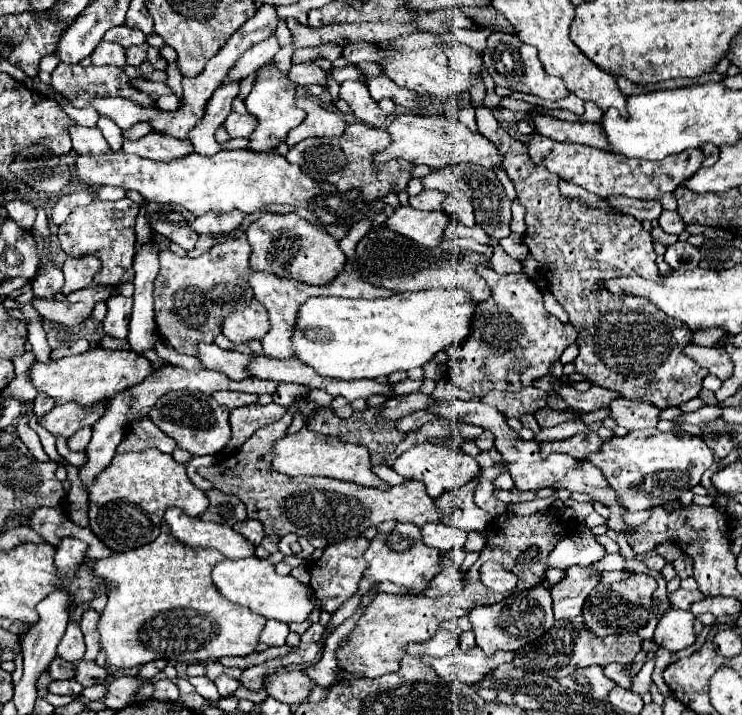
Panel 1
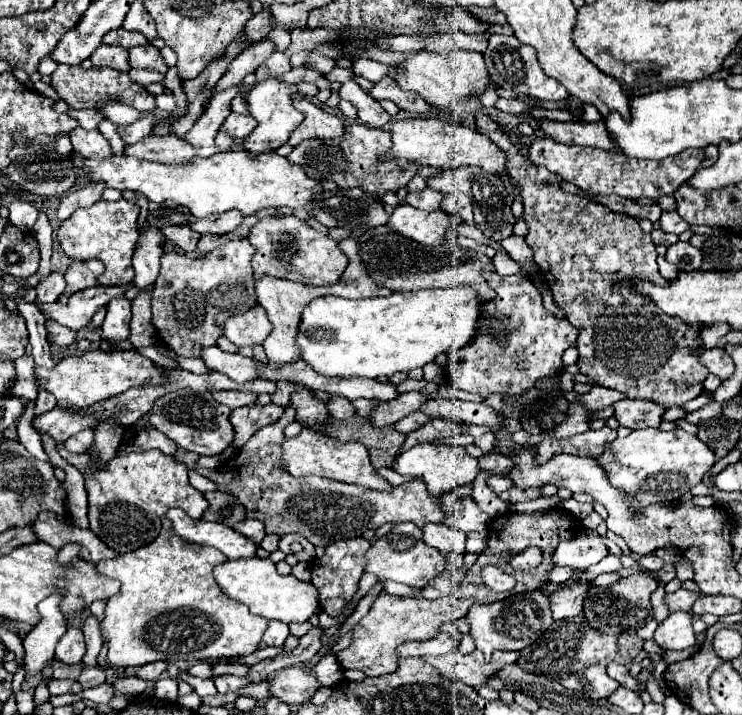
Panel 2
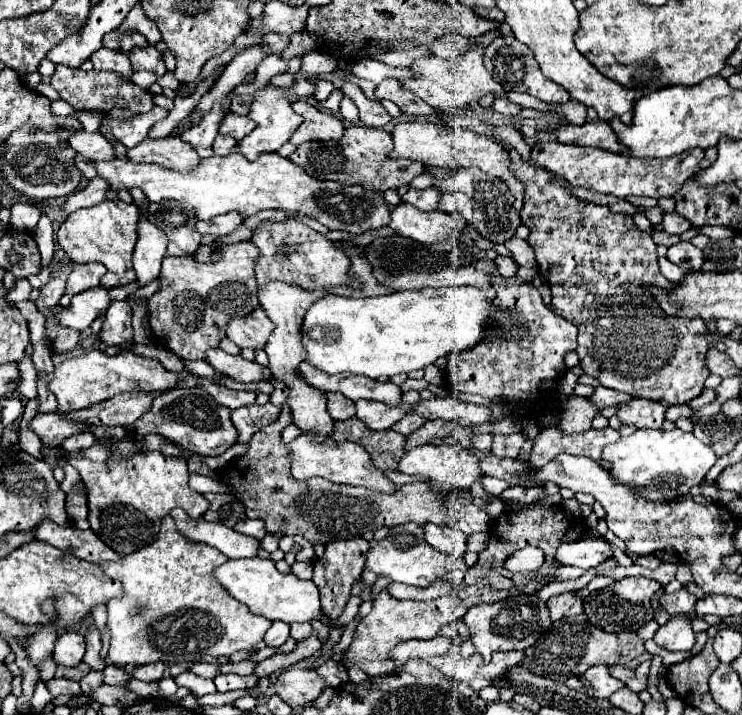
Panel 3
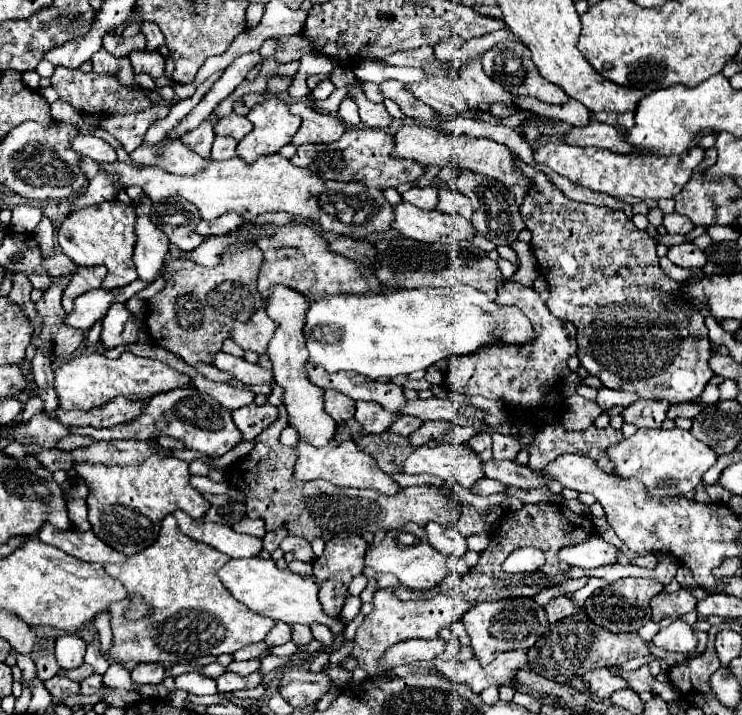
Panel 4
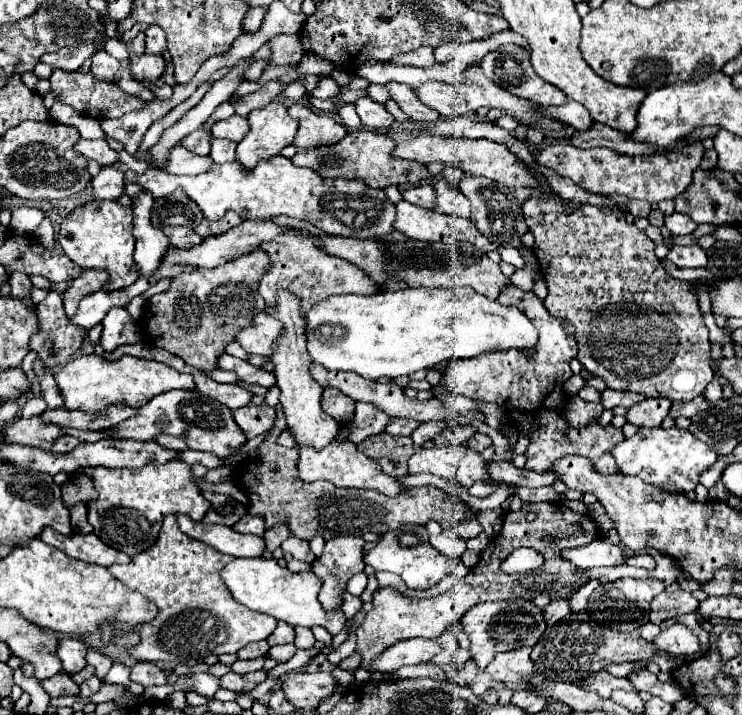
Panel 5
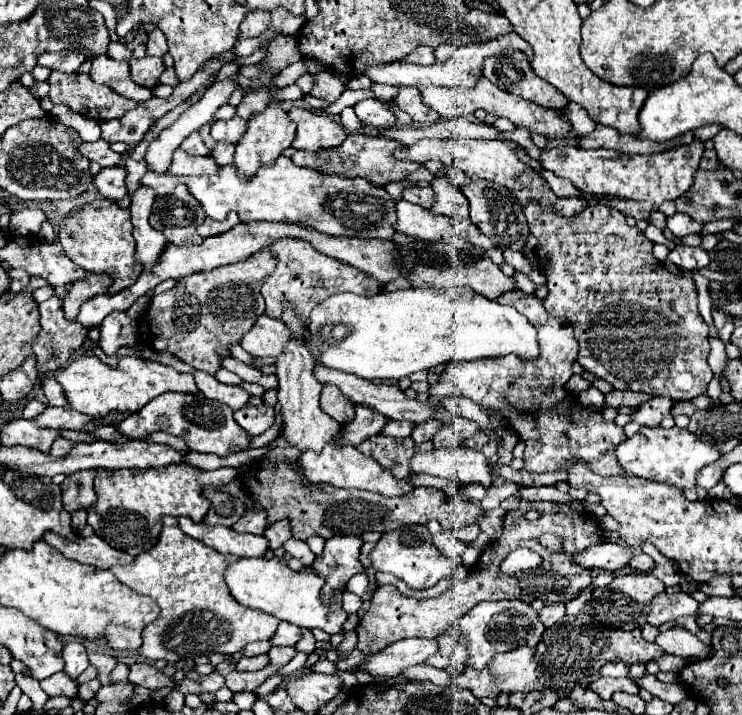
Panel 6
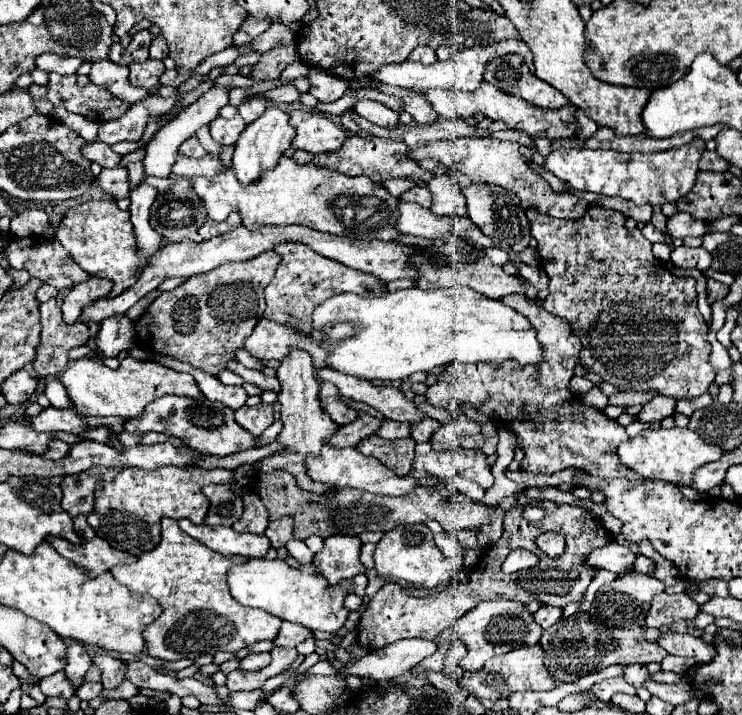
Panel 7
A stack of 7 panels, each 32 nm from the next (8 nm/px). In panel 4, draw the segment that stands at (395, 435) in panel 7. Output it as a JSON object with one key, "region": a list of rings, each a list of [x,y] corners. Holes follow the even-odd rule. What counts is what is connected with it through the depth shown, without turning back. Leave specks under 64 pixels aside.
{"region":[[[400,416],[392,426],[390,426],[390,432],[396,432],[400,436],[410,436],[416,428],[420,428],[422,420],[416,418],[416,416]]]}

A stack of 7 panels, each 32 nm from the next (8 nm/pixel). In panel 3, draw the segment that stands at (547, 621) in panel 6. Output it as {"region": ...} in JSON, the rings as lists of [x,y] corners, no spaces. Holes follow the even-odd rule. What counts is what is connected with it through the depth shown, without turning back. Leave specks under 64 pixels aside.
{"region":[[[570,590],[570,592],[562,592],[558,596],[552,596],[548,600],[548,608],[550,608],[550,616],[552,620],[560,620],[560,618],[570,618],[576,614],[582,614],[582,598],[578,596],[580,590]]]}

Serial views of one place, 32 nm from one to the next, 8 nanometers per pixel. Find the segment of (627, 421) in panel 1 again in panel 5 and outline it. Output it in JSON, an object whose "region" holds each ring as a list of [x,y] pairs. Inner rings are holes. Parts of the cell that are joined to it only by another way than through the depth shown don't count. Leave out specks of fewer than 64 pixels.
{"region":[[[648,398],[648,400],[642,400],[642,402],[634,404],[632,408],[628,408],[626,418],[630,424],[636,424],[636,426],[658,428],[662,424],[662,420],[668,416],[670,406],[672,406],[670,400],[664,400],[664,398],[650,400]]]}

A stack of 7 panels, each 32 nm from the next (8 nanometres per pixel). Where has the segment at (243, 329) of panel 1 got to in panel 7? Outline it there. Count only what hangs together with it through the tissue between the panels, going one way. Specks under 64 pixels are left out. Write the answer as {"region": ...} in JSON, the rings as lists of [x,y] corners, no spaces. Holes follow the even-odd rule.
{"region":[[[260,318],[252,334],[244,340],[244,348],[260,360],[282,360],[288,354],[290,346],[298,346],[310,352],[314,360],[314,368],[326,366],[324,350],[312,344],[312,338],[296,334],[292,332],[292,328],[286,328],[284,324],[278,324],[268,318]]]}

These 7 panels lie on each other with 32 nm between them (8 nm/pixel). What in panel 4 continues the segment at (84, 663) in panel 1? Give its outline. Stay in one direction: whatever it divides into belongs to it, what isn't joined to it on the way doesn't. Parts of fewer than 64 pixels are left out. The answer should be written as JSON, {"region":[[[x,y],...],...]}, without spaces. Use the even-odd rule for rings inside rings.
{"region":[[[90,674],[88,678],[84,678],[82,682],[80,682],[80,688],[82,688],[82,694],[86,694],[86,696],[90,696],[90,694],[96,694],[98,692],[98,688],[102,686],[102,676],[100,674]]]}

